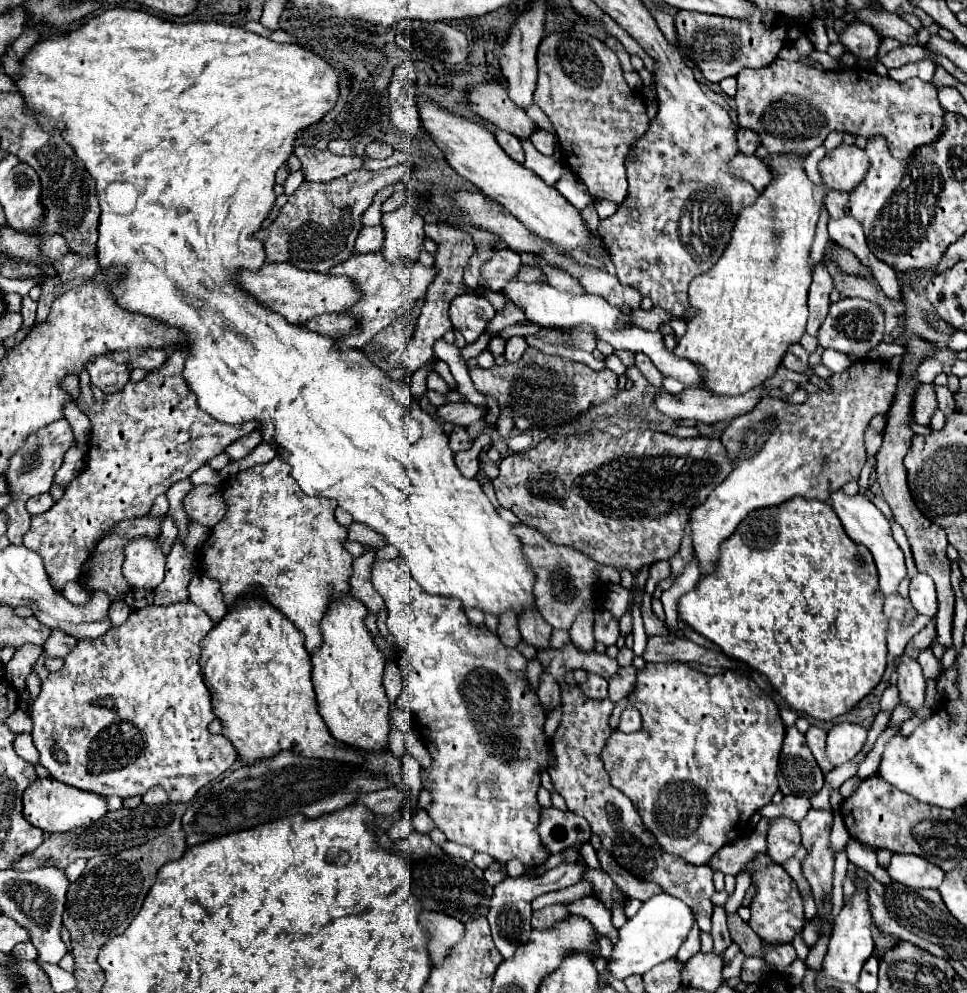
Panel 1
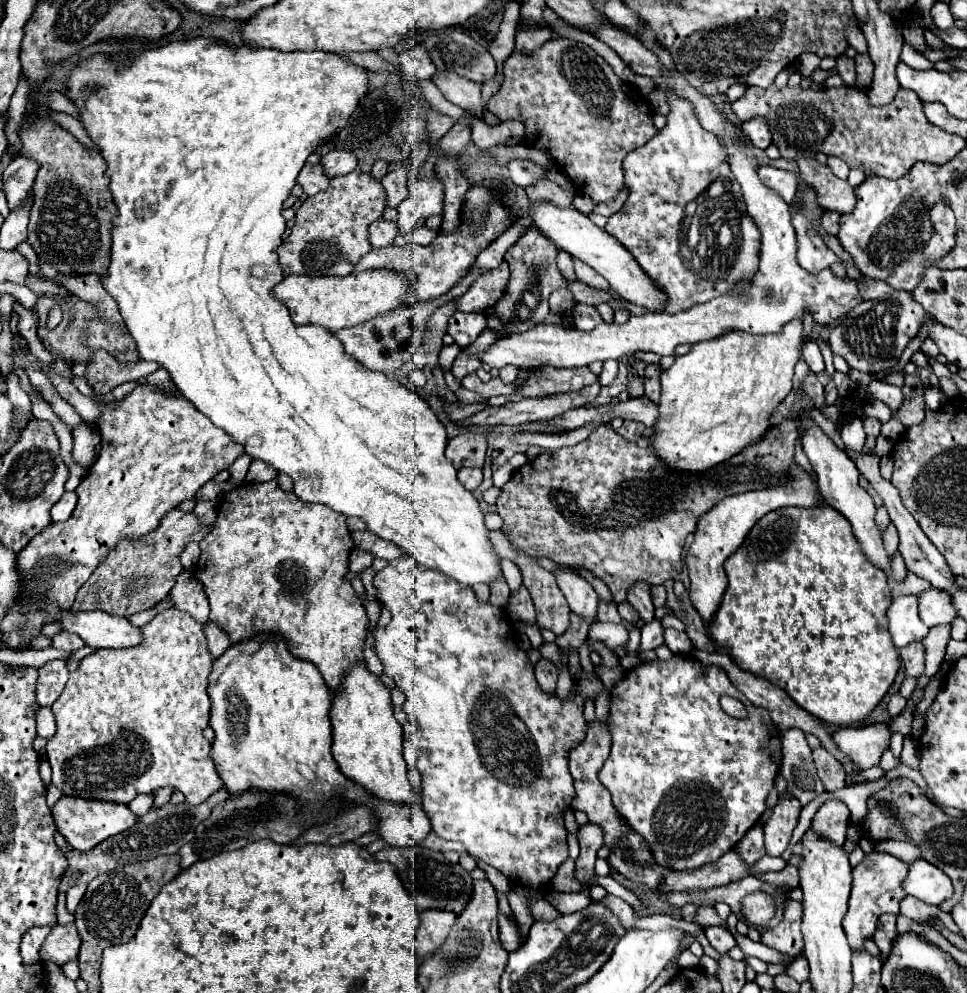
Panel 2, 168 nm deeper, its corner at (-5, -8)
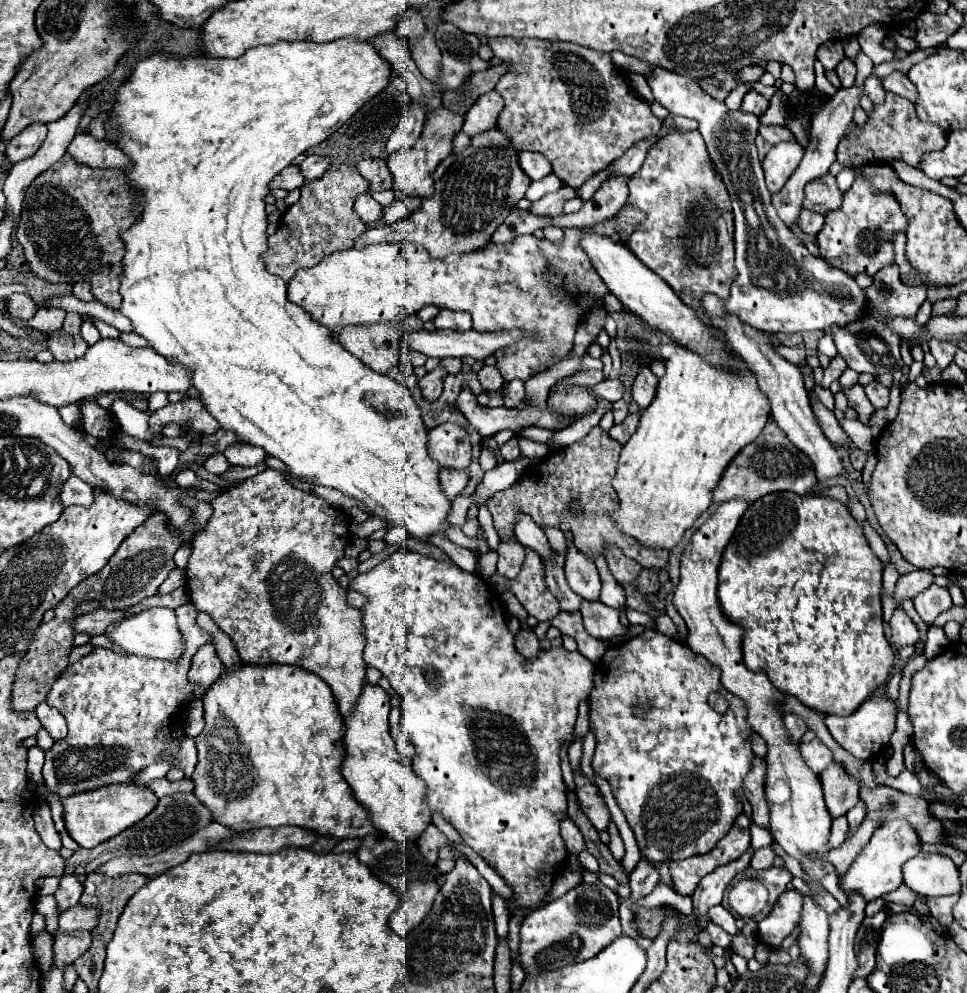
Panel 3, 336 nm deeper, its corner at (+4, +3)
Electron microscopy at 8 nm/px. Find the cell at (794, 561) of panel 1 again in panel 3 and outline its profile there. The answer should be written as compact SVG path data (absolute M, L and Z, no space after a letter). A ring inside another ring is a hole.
M771 492L753 504L749 504L747 512L741 516L739 526L727 544L723 552L723 560L719 566L719 600L723 606L725 616L739 624L745 630L743 636L743 660L745 666L753 672L765 672L771 680L771 684L781 690L783 694L795 696L801 704L805 704L811 710L823 712L823 714L843 714L849 716L855 712L881 684L885 684L889 670L893 666L893 650L883 634L883 618L881 618L881 574L883 564L873 554L861 524L849 514L847 506L841 504L835 498L829 496L813 496L813 494L795 494L795 492Z

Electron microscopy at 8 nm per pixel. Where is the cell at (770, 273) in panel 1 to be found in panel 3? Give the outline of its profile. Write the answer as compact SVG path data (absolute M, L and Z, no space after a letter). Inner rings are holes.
M679 350L675 356L671 356L665 362L667 372L659 380L653 404L643 410L637 432L621 450L617 474L613 480L613 488L619 496L615 522L623 534L635 538L643 548L673 550L681 542L685 530L689 530L695 520L711 506L711 492L717 488L719 476L723 476L723 468L727 468L735 454L751 440L755 440L767 424L767 396L759 390L757 378L747 368L747 364L737 356L735 362L739 362L735 372L721 372L689 350Z

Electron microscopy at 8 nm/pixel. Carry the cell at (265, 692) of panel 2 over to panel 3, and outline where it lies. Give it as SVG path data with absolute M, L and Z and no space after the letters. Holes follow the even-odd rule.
M243 664L237 670L227 670L227 674L223 674L203 696L203 704L205 704L205 728L203 732L195 738L197 742L197 750L199 750L199 762L195 766L195 772L191 774L191 780L195 784L193 794L197 796L197 800L201 804L205 804L211 814L213 820L235 830L235 832L245 832L245 830L253 830L253 828L277 828L279 826L301 826L305 830L311 830L315 834L321 836L335 836L335 838L363 838L367 834L377 832L367 816L367 810L353 798L353 792L347 784L347 780L341 774L341 762L345 756L345 746L343 736L345 736L345 724L343 718L337 710L337 704L333 700L333 694L329 692L329 686L313 672L307 672L299 666L285 666L285 664L271 664L271 666L251 666L251 664Z

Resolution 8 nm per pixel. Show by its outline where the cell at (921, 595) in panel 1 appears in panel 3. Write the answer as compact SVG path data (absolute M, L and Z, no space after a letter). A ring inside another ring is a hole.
M933 584L927 590L923 590L921 594L917 594L913 598L913 604L915 604L915 610L919 612L919 616L923 618L923 622L933 624L941 612L951 608L951 596L945 588Z

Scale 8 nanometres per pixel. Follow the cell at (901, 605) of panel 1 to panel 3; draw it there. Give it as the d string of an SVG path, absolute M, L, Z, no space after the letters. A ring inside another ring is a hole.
M915 570L915 572L909 572L905 576L901 576L897 580L897 586L895 586L895 602L897 606L903 602L903 598L913 598L917 596L919 592L923 592L925 588L929 588L933 584L933 574L929 570Z

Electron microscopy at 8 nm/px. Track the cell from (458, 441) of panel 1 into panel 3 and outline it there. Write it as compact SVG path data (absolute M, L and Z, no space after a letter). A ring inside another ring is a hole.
M445 422L433 430L429 430L429 456L439 462L441 468L451 468L451 470L467 470L471 462L471 444L469 444L469 434L465 428Z

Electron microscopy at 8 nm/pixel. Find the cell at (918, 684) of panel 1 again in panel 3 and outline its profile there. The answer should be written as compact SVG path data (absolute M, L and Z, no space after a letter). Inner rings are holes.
M897 608L891 616L891 642L901 648L901 646L915 646L919 640L919 630L913 624L913 620L905 614L903 608Z

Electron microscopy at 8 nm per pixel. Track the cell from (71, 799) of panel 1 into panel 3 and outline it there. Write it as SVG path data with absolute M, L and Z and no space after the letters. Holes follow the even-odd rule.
M133 782L127 784L109 784L107 788L73 794L69 798L63 798L65 806L65 826L71 838L81 848L95 848L95 844L101 844L103 840L109 840L111 836L117 836L119 832L135 826L143 816L147 816L159 798L145 786L137 786Z

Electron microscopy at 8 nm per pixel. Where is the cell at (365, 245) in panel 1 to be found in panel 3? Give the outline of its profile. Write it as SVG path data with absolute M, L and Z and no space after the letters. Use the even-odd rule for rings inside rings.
M365 192L365 194L357 196L357 200L355 200L355 212L361 216L361 220L365 224L369 224L369 222L375 222L375 220L381 218L381 204L375 202L369 192Z

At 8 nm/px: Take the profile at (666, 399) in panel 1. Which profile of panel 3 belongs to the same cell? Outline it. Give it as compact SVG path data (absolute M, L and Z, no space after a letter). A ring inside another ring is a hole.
M467 388L457 396L455 406L483 438L491 438L505 428L517 432L517 430L523 430L529 426L539 426L539 428L547 428L547 430L561 430L567 426L565 418L553 414L549 408L545 408L545 410L537 410L537 408L529 408L529 406L523 410L483 408L477 404L477 398Z

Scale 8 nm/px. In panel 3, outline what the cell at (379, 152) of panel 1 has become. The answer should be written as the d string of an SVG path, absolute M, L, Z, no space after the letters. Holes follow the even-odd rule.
M379 158L361 160L357 164L357 170L369 182L371 192L381 192L381 190L389 190L391 188L391 172L389 172L385 160L379 160Z

